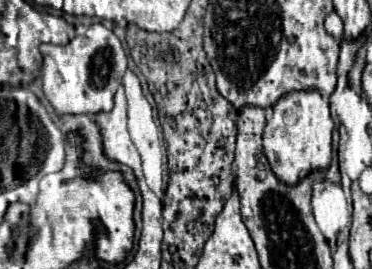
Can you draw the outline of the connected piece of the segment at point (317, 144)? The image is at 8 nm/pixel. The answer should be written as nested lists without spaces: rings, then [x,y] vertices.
[[[292,91],[284,95],[276,107],[272,107],[272,119],[266,123],[264,129],[264,155],[268,159],[268,165],[272,173],[286,185],[296,185],[304,177],[308,177],[312,171],[326,171],[332,161],[332,117],[328,101],[322,99],[318,91]]]

